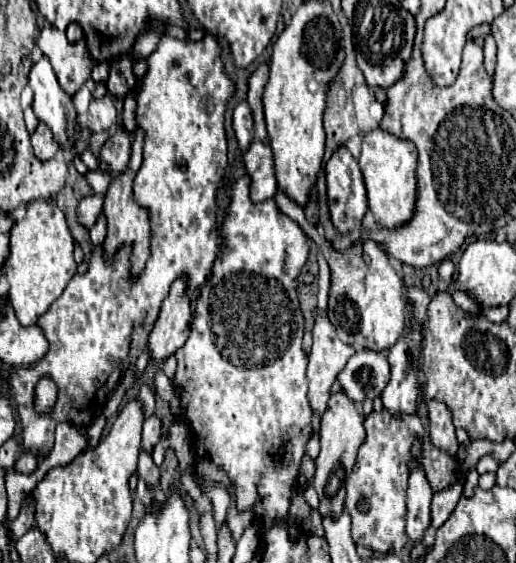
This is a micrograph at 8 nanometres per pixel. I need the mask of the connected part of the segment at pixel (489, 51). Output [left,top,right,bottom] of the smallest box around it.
[483,35,497,77]

